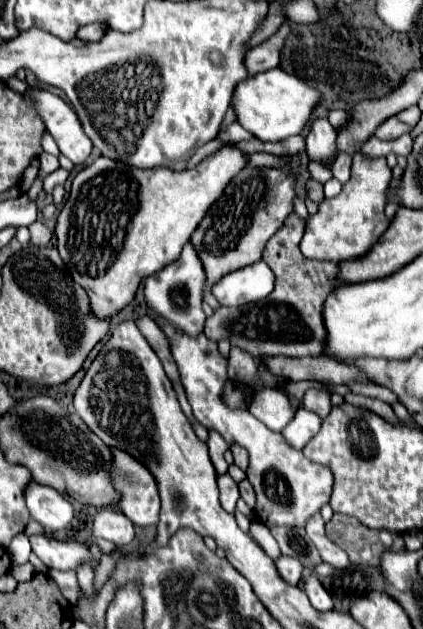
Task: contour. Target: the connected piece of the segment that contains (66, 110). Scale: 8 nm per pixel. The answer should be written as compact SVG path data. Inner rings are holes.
M28 87L26 94L33 97L35 107L43 117L47 131L59 145L61 153L69 157L75 165L85 163L93 145L91 139L85 135L73 107L61 97L38 88Z

